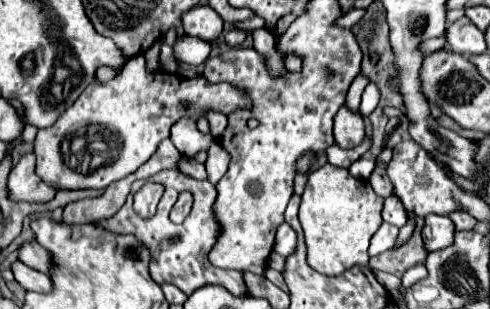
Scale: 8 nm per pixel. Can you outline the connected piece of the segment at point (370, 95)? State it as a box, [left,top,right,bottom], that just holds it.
[361,84,379,116]

